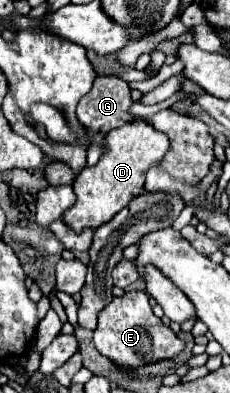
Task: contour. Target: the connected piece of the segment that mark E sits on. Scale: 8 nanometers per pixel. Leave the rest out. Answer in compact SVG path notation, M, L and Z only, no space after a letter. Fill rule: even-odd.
M125 292L121 298L115 298L109 306L105 306L93 332L93 342L95 348L103 352L103 356L107 356L115 366L125 370L135 370L161 360L171 360L185 348L185 342L179 340L175 332L153 314L149 296L145 292Z

